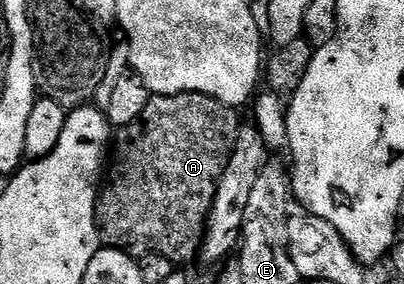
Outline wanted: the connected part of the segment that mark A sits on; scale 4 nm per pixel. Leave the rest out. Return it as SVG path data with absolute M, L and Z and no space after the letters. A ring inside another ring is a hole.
M185 92L184 94L172 94L171 96L151 95L148 106L144 106L144 114L136 118L127 128L117 129L112 140L112 155L108 160L108 171L104 176L104 183L98 193L98 205L94 211L96 226L98 227L99 241L107 248L115 248L128 255L141 258L146 253L164 254L175 266L186 266L190 259L199 255L202 247L202 236L206 232L206 219L210 216L212 202L216 198L216 190L220 186L220 178L228 166L228 158L232 158L232 146L236 146L236 134L240 127L239 113L228 107L224 102L212 98L208 94L196 94Z

